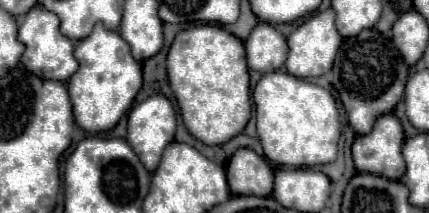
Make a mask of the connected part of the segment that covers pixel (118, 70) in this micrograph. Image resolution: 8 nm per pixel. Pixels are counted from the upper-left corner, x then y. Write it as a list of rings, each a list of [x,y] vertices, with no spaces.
[[[96,24],[92,34],[76,44],[74,56],[80,62],[78,72],[68,80],[74,120],[86,132],[108,132],[130,110],[142,86],[142,64],[132,58],[128,42],[102,24]]]

